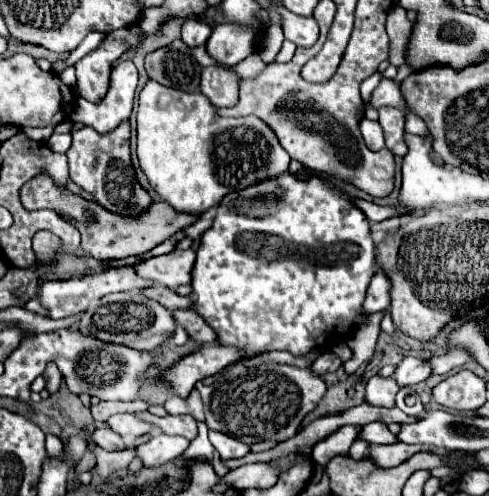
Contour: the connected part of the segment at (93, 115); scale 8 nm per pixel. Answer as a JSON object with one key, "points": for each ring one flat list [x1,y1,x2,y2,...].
{"points":[[131,60,119,62,111,72,111,88,97,104,85,98,77,98,71,112,71,120,83,126,91,126,99,134,113,132,121,122,129,120,133,108,133,96,137,88,137,68]]}

